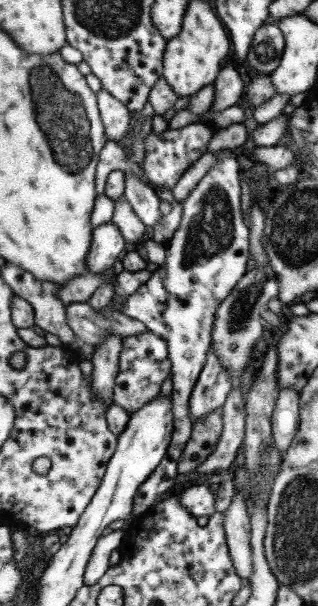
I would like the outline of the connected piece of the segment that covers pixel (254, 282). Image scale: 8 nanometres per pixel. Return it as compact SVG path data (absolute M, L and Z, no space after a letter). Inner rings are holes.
M267 260L264 266L247 271L215 310L210 332L210 348L214 350L222 368L226 370L231 389L238 388L239 376L243 374L243 368L249 362L251 348L263 332L264 325L260 321L260 313L267 309L267 301L277 296L277 293L278 282Z

